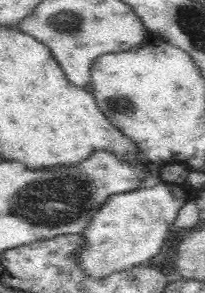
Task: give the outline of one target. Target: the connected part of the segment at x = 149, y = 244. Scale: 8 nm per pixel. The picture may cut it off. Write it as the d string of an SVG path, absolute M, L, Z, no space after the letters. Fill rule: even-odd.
M162 181L153 187L141 187L111 196L97 212L90 227L82 233L88 243L88 248L80 257L84 272L93 277L105 277L109 273L147 263L161 251L174 227L178 211L185 205L188 197L183 185Z

